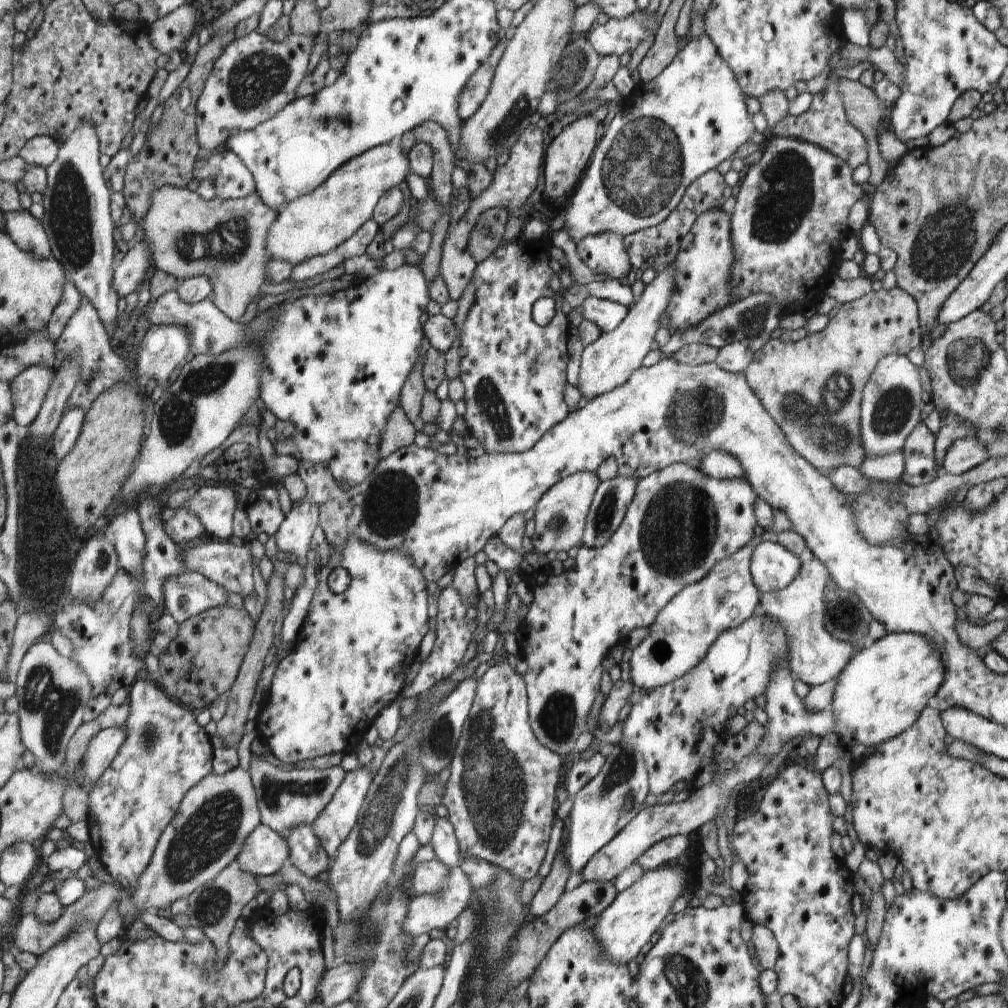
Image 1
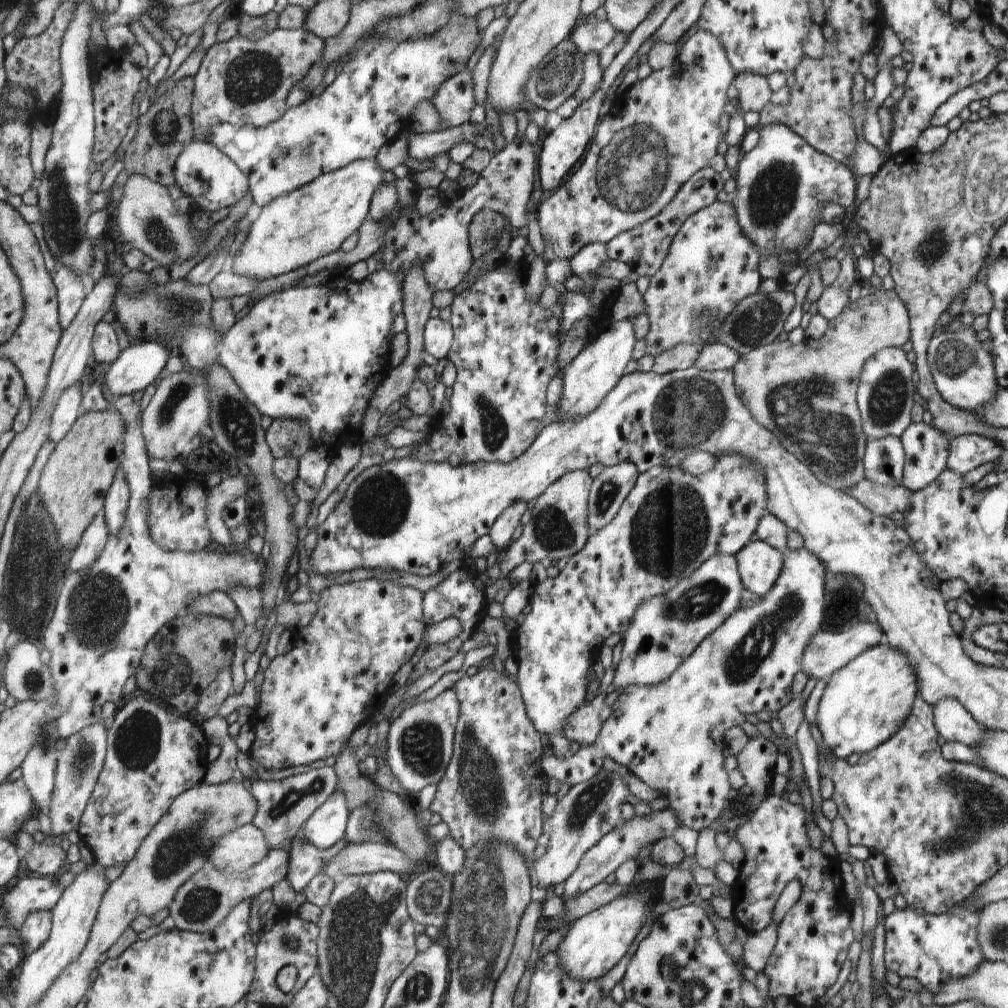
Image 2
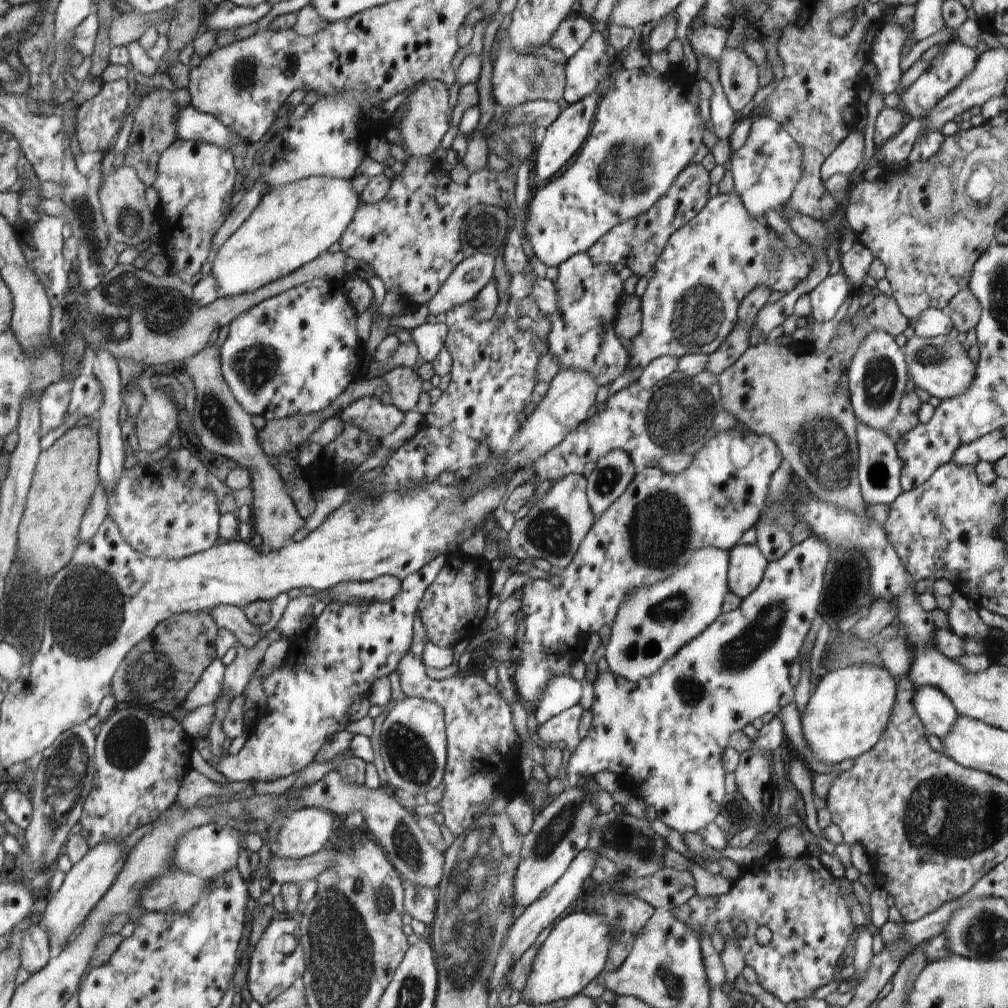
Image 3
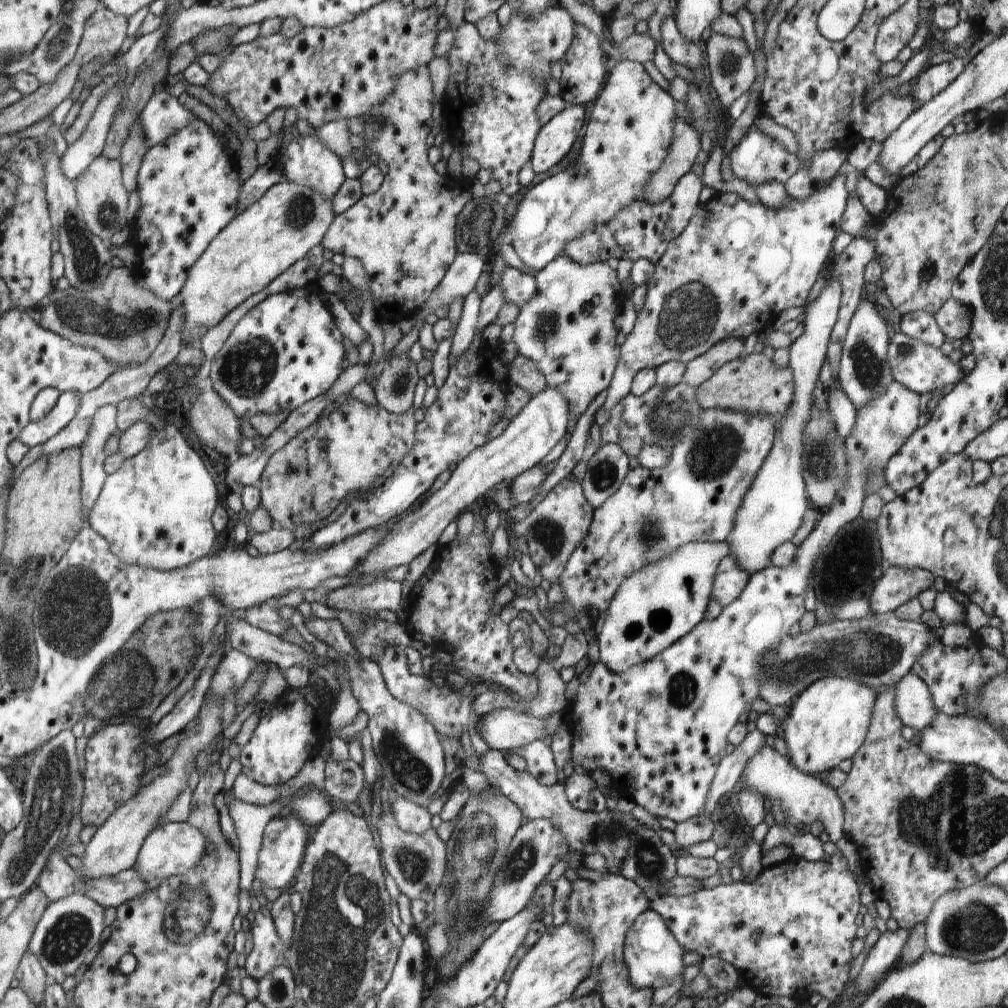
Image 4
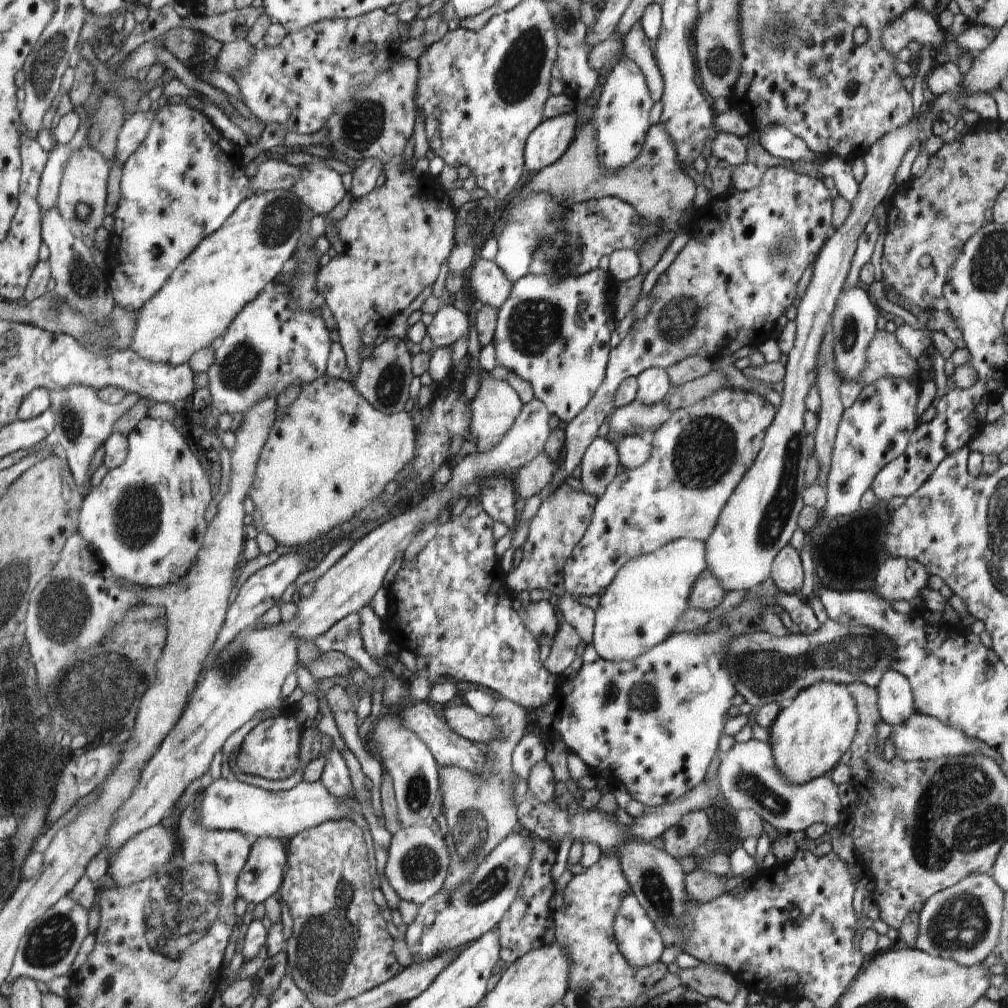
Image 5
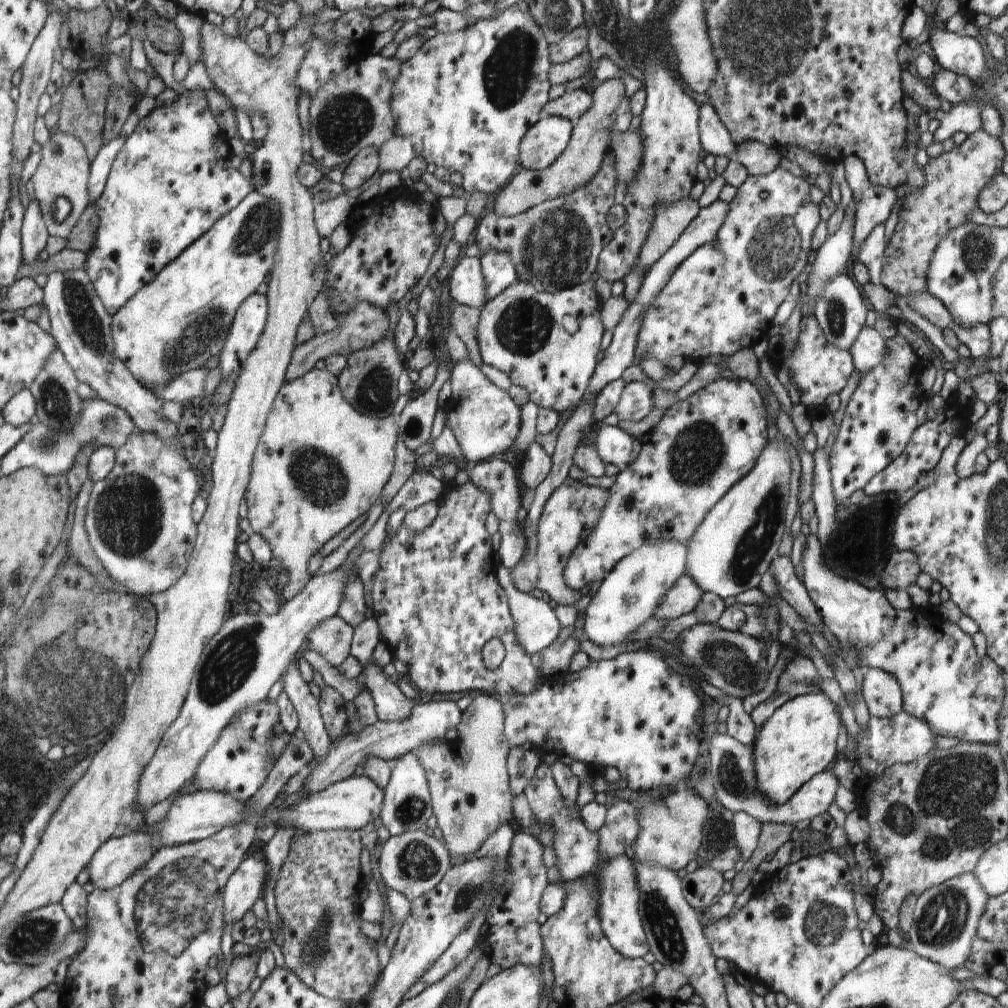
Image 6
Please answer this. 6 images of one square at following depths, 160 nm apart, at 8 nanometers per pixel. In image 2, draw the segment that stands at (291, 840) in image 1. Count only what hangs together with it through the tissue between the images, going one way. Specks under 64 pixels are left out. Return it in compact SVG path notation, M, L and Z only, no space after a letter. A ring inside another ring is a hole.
M296 836L288 849L289 865L285 878L294 892L302 892L321 868L347 843L342 837L330 849L320 850L304 839Z

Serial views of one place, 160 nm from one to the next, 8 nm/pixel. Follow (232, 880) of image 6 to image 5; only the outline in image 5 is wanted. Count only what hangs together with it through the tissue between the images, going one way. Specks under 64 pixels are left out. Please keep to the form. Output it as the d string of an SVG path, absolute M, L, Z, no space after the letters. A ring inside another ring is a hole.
M268 837L253 840L246 864L237 878L237 896L247 904L260 904L268 896L277 895L287 868L287 842Z

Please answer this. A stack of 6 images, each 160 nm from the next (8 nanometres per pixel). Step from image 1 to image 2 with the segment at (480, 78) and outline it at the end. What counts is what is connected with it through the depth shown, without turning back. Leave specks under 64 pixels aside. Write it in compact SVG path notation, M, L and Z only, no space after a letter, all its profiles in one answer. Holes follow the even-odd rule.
M470 69L461 70L446 80L437 88L431 102L440 114L445 127L457 127L468 122L470 110L474 106Z

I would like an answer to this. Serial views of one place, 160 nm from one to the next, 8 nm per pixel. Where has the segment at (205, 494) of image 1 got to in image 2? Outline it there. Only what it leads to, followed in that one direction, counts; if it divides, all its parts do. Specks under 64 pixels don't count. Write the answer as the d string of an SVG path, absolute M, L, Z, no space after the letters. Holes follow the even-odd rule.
M243 476L223 477L216 485L208 487L208 526L217 546L233 543L230 529L223 519L223 512L230 501L245 497L249 489L249 479Z

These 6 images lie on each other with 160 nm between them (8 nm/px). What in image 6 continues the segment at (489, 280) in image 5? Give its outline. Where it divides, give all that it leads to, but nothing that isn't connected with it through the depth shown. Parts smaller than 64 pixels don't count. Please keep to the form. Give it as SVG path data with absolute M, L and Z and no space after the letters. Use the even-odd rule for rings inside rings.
M461 254L451 268L448 292L460 305L482 308L486 304L480 259Z

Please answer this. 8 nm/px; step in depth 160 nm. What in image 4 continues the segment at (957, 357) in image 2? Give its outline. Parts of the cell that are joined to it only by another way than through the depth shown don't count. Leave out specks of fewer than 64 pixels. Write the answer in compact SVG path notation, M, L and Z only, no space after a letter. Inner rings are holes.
M902 332L895 333L892 338L889 338L887 360L893 380L919 395L933 390L947 391L964 377L964 372L961 368L958 368L958 363L954 363L949 356L944 356L940 349L910 338Z

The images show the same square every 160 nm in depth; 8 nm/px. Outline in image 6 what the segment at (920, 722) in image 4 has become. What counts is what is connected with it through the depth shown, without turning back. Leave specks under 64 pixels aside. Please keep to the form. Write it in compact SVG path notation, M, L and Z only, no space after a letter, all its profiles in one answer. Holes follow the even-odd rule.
M865 669L862 674L861 698L866 702L870 715L888 718L903 710L898 681L882 669Z

